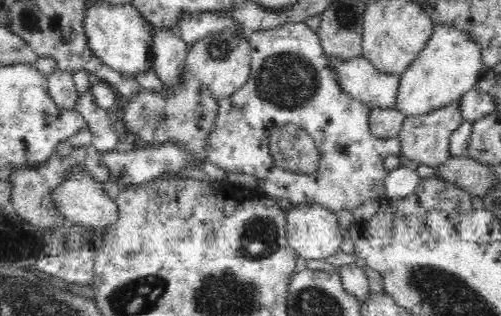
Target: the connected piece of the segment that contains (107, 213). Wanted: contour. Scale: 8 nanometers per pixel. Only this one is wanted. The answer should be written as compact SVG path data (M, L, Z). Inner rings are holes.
M80 165L65 174L63 181L51 193L57 211L67 217L67 222L87 226L93 229L109 230L119 220L119 207L114 198L107 195L103 183L93 180Z

